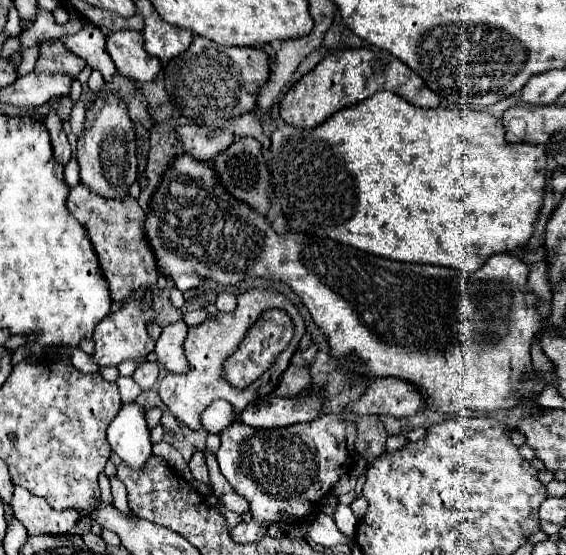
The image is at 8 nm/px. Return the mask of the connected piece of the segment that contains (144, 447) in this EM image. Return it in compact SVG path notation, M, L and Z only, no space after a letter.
M139 403L123 405L107 429L107 441L113 453L129 467L143 469L151 451L151 435L145 423L145 411Z

